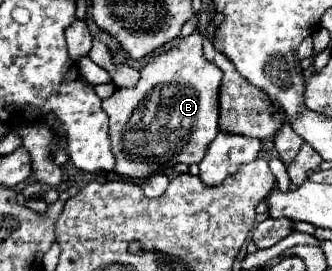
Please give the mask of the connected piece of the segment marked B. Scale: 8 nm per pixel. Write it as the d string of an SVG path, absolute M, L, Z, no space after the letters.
M196 29L192 35L184 37L184 39L182 39L176 47L172 47L168 53L152 55L152 57L148 59L148 63L142 67L142 71L140 71L140 81L136 83L136 87L118 89L118 91L114 91L112 97L108 97L108 99L102 101L102 107L104 107L104 111L106 111L108 117L110 117L112 151L116 151L116 167L114 167L114 173L118 173L118 175L124 177L124 179L140 179L140 181L146 179L146 177L150 177L152 173L156 173L156 171L158 171L158 131L190 131L188 137L186 137L186 141L184 141L182 145L178 145L176 149L170 151L170 161L172 161L172 163L186 163L186 165L190 165L190 163L200 163L200 159L202 159L204 153L206 153L206 145L218 135L218 87L220 87L220 79L222 79L222 71L220 71L214 63L204 61L204 57L202 57L202 35L200 35L200 29Z

